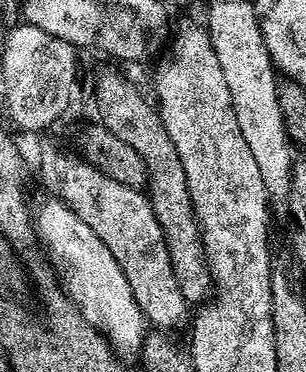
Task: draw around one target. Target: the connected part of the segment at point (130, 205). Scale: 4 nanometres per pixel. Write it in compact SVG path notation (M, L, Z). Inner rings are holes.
M47 146L40 152L39 178L46 193L61 199L81 220L85 220L101 244L113 252L113 260L121 264L121 272L125 272L125 280L129 280L129 288L144 318L156 331L172 332L183 321L188 321L189 303L181 296L181 288L177 288L177 276L173 276L163 229L157 224L157 216L143 190L117 184L117 180L105 176L105 172L97 172L97 168L78 153L71 151L70 154L59 146Z

